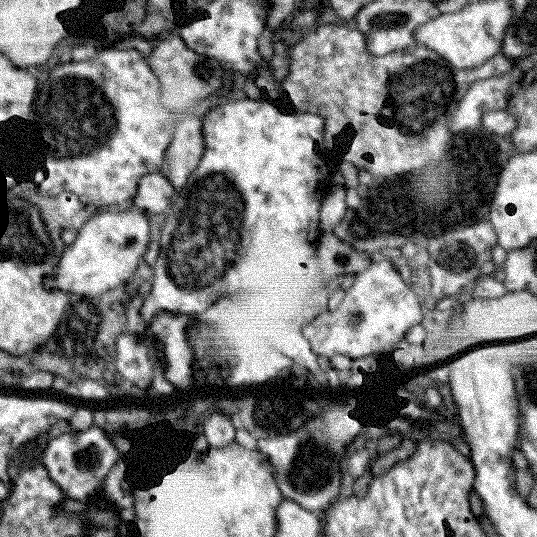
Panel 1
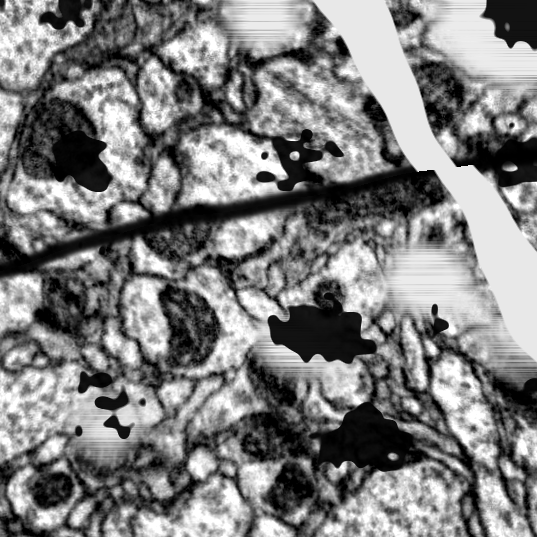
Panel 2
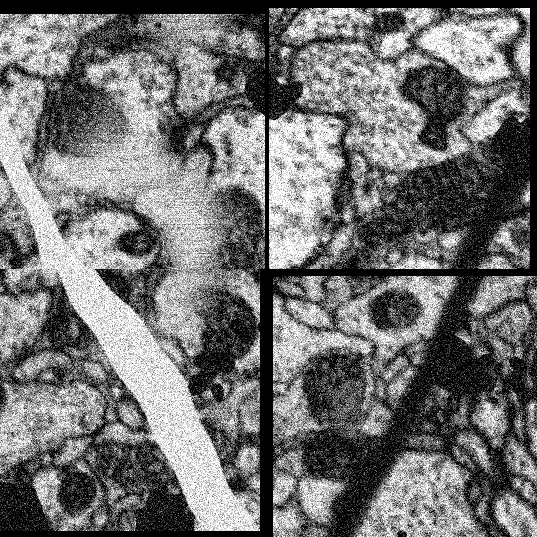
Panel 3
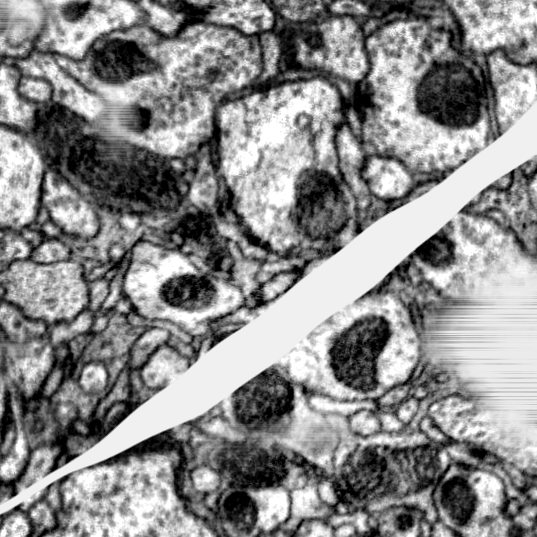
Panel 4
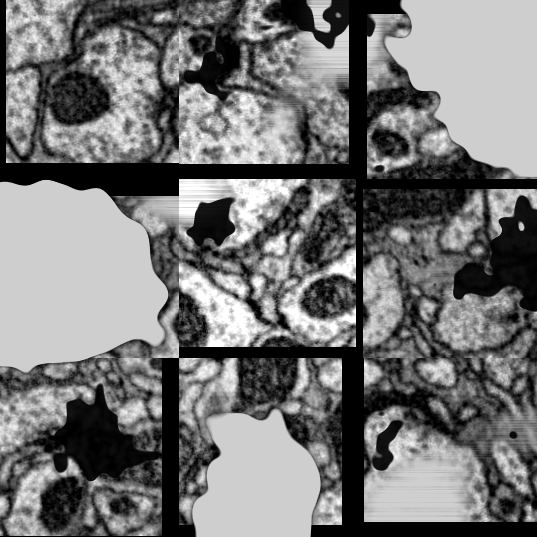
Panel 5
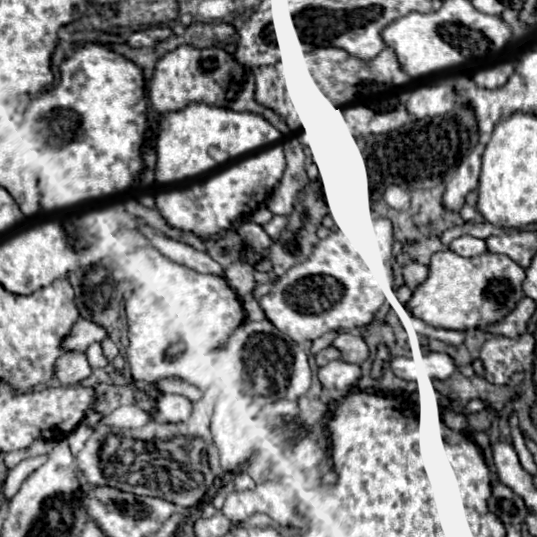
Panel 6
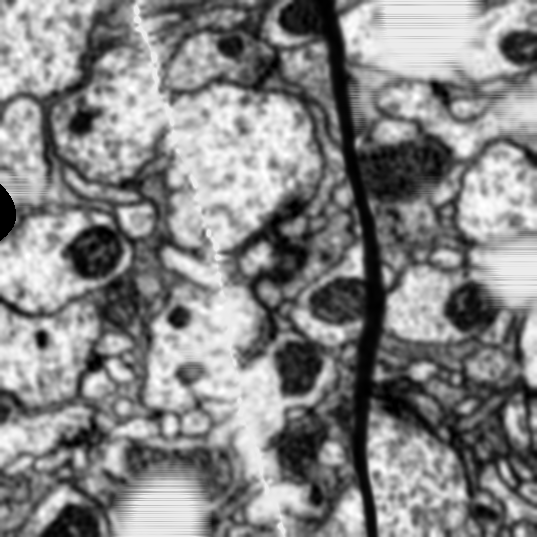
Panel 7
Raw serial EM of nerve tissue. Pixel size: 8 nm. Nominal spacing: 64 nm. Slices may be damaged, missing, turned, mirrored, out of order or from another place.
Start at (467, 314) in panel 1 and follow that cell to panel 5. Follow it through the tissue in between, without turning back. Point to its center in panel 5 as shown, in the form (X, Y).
(471, 320)

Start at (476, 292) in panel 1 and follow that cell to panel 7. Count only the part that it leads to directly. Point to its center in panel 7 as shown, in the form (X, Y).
(441, 258)

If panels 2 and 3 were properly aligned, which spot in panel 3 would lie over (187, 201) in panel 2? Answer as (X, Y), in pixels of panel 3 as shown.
(222, 177)

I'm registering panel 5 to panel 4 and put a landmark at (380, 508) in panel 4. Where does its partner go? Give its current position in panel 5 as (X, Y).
(148, 491)

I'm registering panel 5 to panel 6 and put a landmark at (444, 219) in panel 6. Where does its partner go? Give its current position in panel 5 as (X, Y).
(448, 251)

